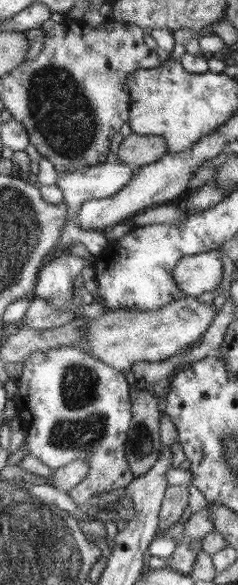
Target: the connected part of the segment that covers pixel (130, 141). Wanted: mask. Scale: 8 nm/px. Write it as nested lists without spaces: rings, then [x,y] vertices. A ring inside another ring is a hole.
[[[132,133],[118,147],[118,159],[134,168],[150,165],[167,153],[164,137]]]

